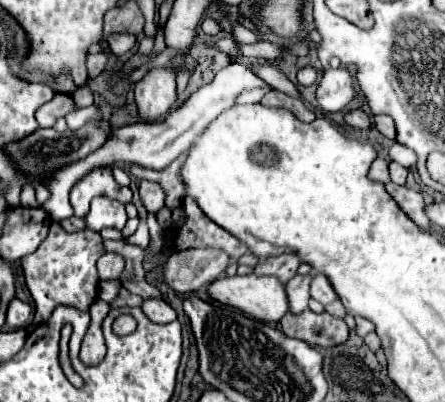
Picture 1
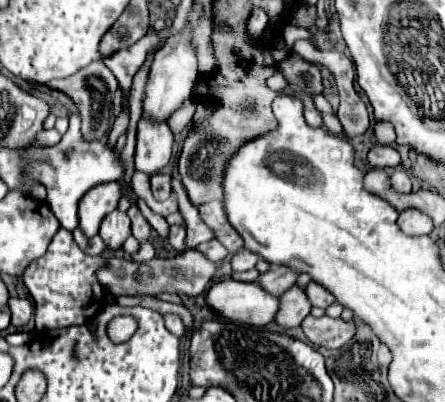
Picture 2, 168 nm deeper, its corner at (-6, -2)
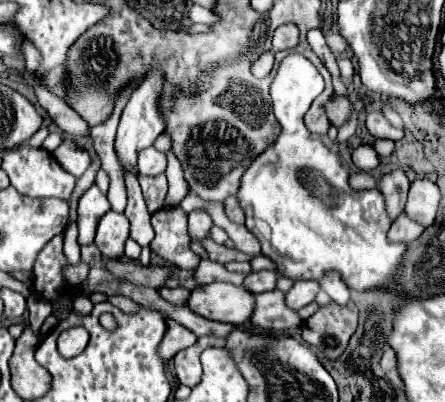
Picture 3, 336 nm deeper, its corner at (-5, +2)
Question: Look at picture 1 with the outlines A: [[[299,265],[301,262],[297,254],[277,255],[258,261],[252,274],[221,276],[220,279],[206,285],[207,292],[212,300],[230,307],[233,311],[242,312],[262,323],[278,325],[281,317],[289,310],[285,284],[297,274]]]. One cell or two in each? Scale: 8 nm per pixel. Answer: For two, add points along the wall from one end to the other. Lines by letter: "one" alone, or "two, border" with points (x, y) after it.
A: two, border (254, 274), (274, 275), (284, 285)

